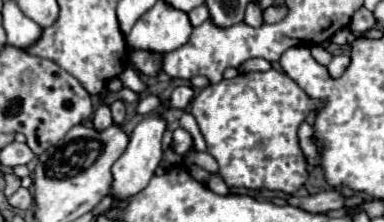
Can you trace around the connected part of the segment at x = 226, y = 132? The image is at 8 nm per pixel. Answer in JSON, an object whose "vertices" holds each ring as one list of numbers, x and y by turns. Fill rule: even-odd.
{"vertices":[[271,68,267,72,239,74,231,80,209,84,201,90,199,96,195,96,191,104,191,114,195,116,199,130,207,142,207,152,217,160,227,186,247,190,283,190,287,194,293,194,309,178,307,160,299,148,297,130,309,114,321,110,323,106,325,100,311,98,285,72]]}

